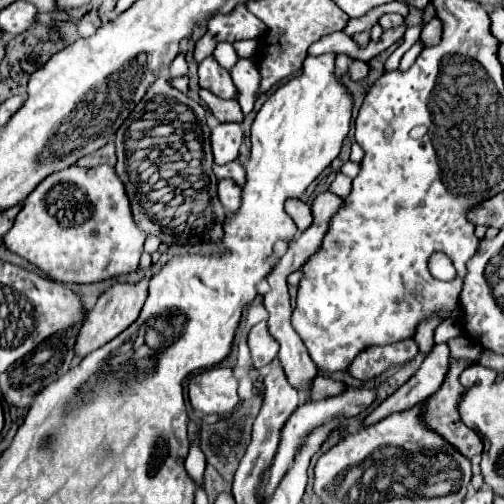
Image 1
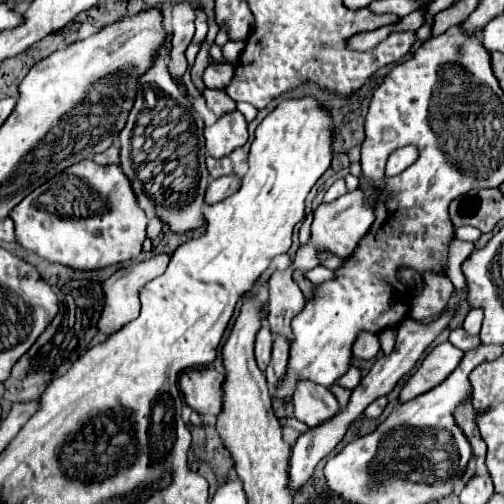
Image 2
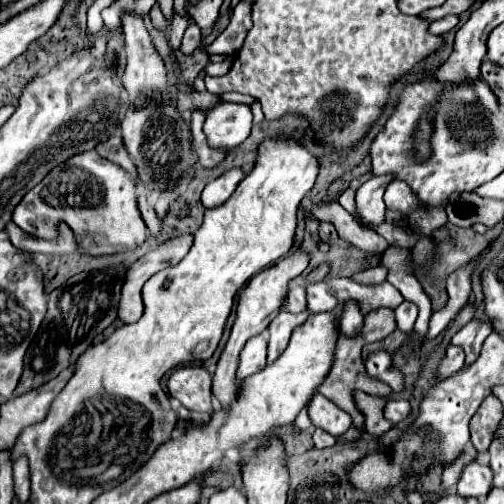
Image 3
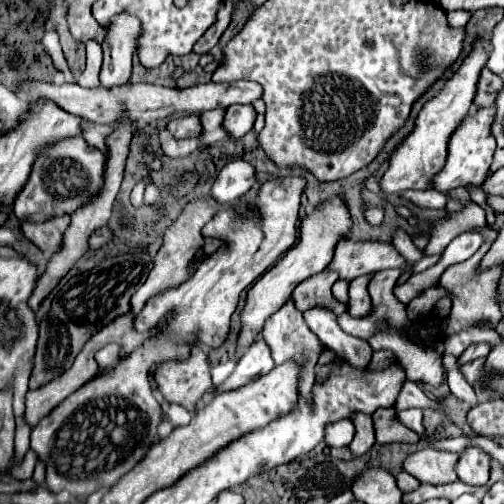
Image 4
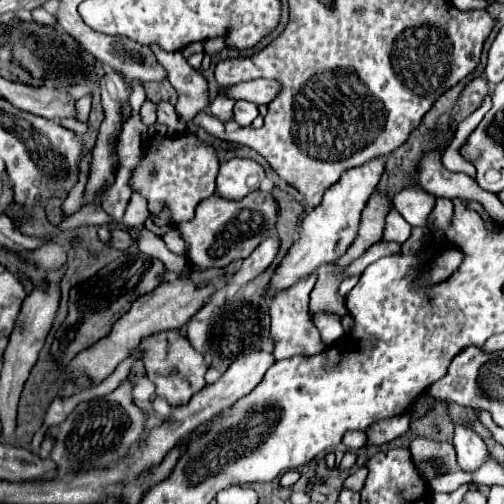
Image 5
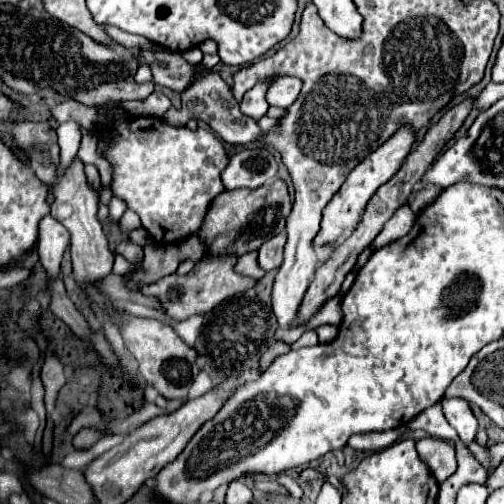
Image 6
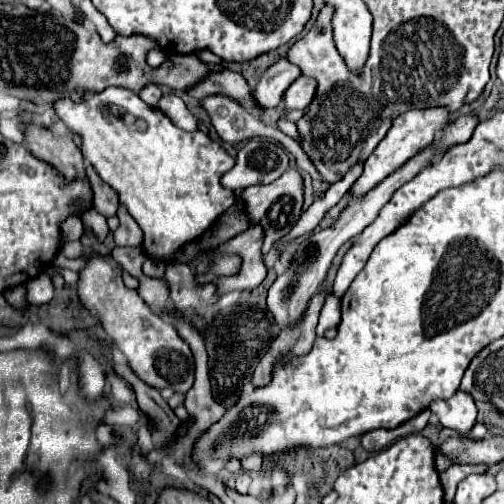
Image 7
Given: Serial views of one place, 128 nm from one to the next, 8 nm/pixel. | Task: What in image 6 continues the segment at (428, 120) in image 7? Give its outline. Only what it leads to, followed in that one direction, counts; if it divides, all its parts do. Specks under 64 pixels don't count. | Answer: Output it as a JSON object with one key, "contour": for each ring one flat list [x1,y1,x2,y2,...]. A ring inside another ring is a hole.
{"contour":[[400,128,400,132,396,132,392,136,392,140,388,140,388,144,382,144,376,152,372,152,372,156,364,158,344,180,344,184,340,186,340,190,330,198,330,202,326,204,326,208,322,210,322,226,316,234,316,238,312,240,314,248,322,248,326,244,334,246,348,230,352,232,356,228,356,224,360,222,362,210,366,208,366,202,372,198,372,194,390,180,390,176,394,176,398,172,398,168,402,166,404,158,408,156,410,148,414,142,414,130,412,128]]}

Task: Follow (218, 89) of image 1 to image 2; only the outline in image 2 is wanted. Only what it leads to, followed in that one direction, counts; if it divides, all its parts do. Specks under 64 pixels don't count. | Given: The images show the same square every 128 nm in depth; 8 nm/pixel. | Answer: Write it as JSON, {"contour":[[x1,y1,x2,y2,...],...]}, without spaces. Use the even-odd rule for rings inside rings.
{"contour":[[208,64,208,68,204,70,204,84,206,88,212,88,212,90,224,90,228,86,228,82,232,80,234,76,234,68,230,64]]}

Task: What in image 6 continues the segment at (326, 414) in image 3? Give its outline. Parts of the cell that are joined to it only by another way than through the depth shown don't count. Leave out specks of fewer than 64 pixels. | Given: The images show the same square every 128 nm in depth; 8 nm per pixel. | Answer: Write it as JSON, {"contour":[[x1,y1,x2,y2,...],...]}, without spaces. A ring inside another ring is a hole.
{"contour":[[396,428,396,430,386,430,386,432,366,432,366,434,356,434,348,440,348,446,354,450,362,450,362,452,374,452,374,450,382,450,390,444,394,444,400,434,404,434,408,428]]}

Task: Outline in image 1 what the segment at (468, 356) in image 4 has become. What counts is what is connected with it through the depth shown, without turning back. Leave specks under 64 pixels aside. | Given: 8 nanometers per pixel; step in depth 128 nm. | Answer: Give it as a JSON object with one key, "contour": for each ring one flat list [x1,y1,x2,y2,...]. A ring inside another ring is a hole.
{"contour":[[436,344,432,348,432,352,426,356,424,364,420,366,420,370,402,386,398,388,390,398,386,398,378,408,372,410,372,414,368,414,362,422,362,426,372,426,380,420,384,420,384,416,390,416,394,412,404,412,416,404,420,404,424,398,432,396,432,392,436,392,448,372,448,364,450,364,450,350,446,344]]}

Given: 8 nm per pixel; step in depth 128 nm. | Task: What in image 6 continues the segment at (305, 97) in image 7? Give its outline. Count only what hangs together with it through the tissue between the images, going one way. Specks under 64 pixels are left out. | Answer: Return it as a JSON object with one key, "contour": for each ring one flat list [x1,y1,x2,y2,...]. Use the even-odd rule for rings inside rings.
{"contour":[[274,78,268,88,266,88,266,102,270,106,278,106,278,108,288,108,288,104,292,104,292,100,296,100,300,92,300,80,298,78]]}

